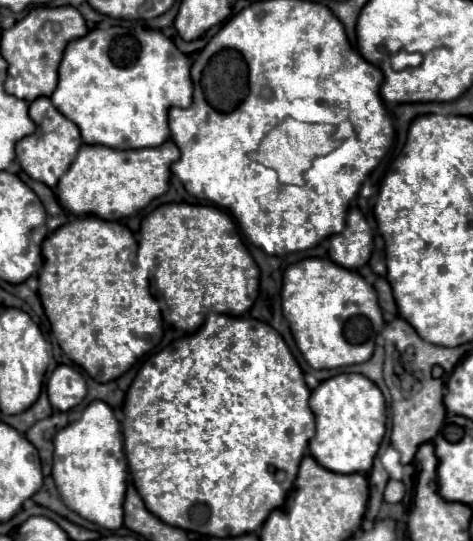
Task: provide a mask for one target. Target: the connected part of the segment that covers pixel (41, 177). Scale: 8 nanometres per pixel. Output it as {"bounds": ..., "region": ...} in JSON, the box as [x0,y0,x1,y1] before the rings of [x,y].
{"bounds":[16,97,82,187],"region":[[[38,97],[30,103],[30,117],[36,123],[36,131],[16,143],[16,159],[22,165],[22,169],[36,181],[46,183],[48,187],[54,187],[58,179],[66,173],[70,163],[76,157],[78,147],[82,145],[82,137],[78,131],[78,125],[66,119],[50,101],[50,97]]]}

